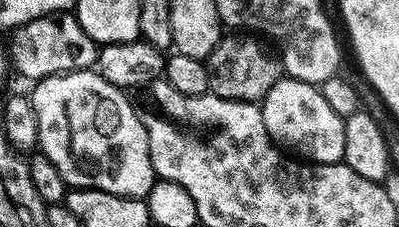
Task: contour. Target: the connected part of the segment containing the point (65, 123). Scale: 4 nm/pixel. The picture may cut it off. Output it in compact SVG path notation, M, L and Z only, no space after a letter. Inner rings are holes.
M95 69L90 71L74 71L64 75L50 75L38 80L34 87L35 91L32 90L30 96L33 109L37 113L38 150L45 157L49 157L49 161L53 161L53 165L57 168L57 173L61 173L61 177L67 182L68 188L88 187L89 189L101 189L105 193L113 193L121 197L129 197L130 199L141 199L151 192L153 185L157 181L157 176L153 169L153 161L149 157L149 137L145 133L145 125L139 120L136 104L131 104L131 99L127 96L130 94L124 88L117 85L109 85L109 81L105 81L105 77L101 77L98 70Z

